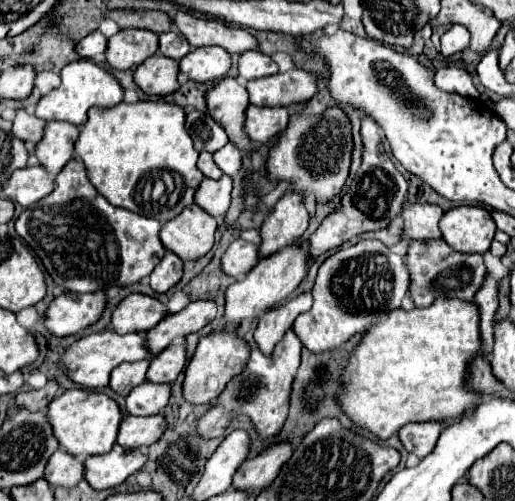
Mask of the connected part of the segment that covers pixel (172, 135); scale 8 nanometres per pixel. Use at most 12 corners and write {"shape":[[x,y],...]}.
{"shape":[[174,103],[92,107],[74,153],[114,207],[150,217],[166,169],[204,179]]}

